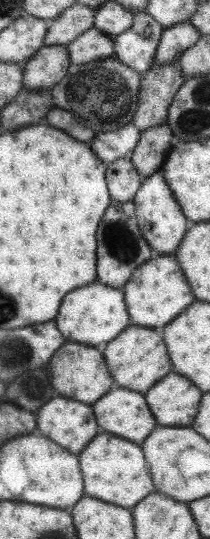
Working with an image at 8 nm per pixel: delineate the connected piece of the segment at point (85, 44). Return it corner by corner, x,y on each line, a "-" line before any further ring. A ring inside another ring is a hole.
88,29
65,45
69,63
82,65
93,60
110,58
114,53
113,39
98,29

